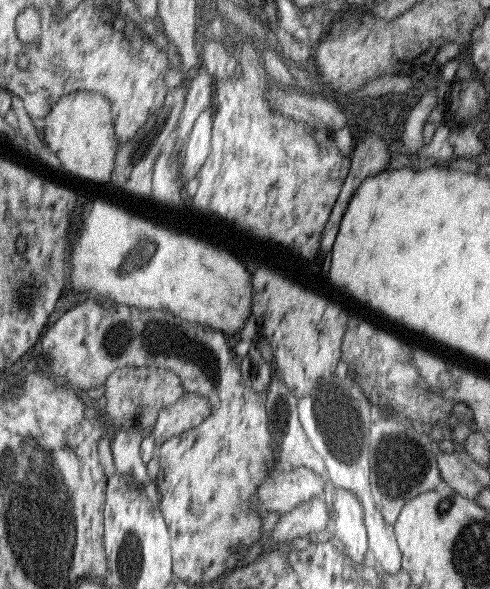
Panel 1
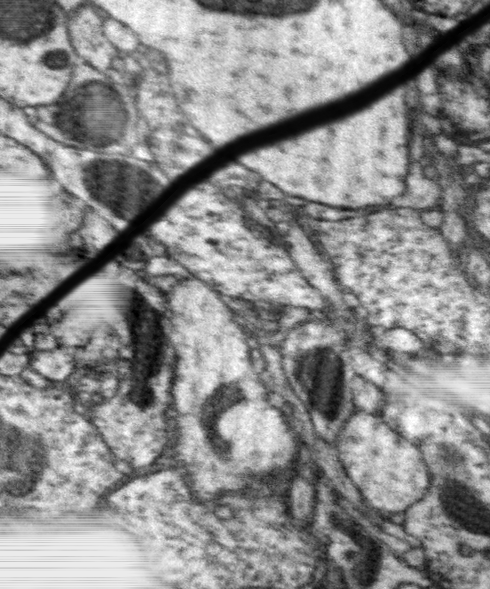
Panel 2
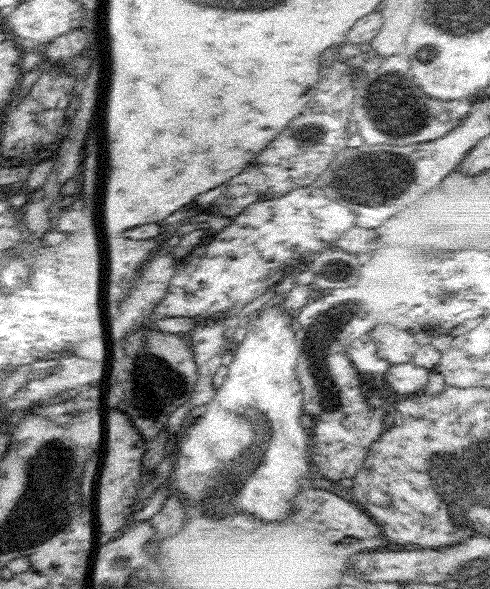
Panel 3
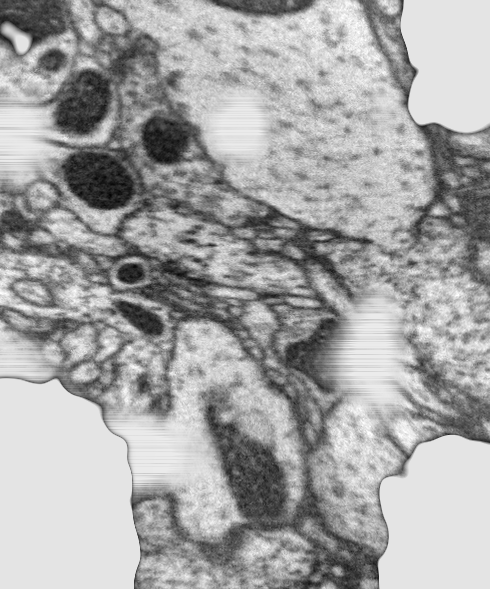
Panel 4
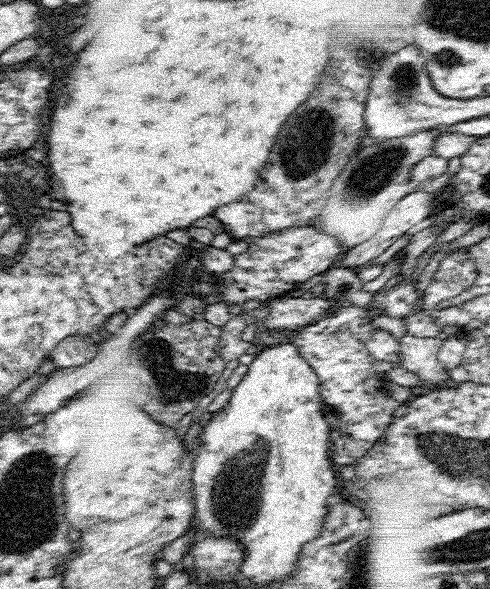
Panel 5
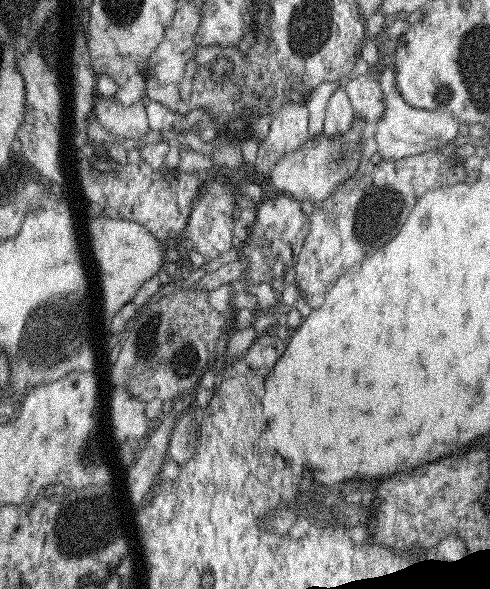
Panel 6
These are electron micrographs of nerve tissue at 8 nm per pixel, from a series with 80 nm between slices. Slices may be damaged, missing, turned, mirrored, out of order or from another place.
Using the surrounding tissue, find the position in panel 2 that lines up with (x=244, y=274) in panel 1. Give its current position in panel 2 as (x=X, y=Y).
(x=216, y=288)

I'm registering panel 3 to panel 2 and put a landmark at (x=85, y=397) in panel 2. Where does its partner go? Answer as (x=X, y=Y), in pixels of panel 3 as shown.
(x=383, y=409)

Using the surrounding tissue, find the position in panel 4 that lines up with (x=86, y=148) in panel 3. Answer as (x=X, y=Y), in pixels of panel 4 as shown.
(x=427, y=146)

